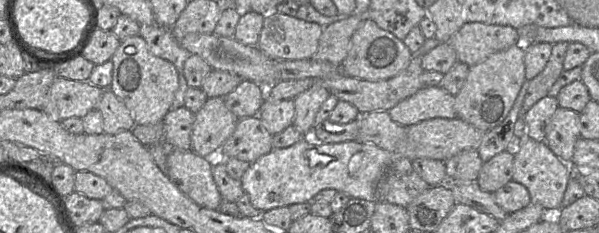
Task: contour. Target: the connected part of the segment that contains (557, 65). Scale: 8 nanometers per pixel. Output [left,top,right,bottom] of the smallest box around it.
[520,41,569,116]

